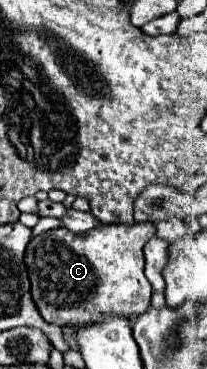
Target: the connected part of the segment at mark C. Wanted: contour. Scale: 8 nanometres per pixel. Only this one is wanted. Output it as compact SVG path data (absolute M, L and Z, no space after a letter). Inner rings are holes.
M154 223L104 225L94 231L72 233L66 227L32 237L24 263L32 283L32 299L46 323L90 325L108 315L132 317L150 309L152 287L144 275L144 243L156 235Z

